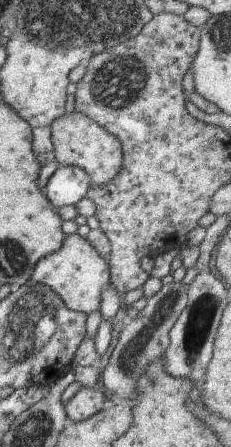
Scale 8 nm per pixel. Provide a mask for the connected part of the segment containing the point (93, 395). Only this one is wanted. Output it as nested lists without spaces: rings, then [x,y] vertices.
[[[83,387],[63,407],[69,422],[80,422],[92,417],[106,405],[106,398],[97,387]]]

